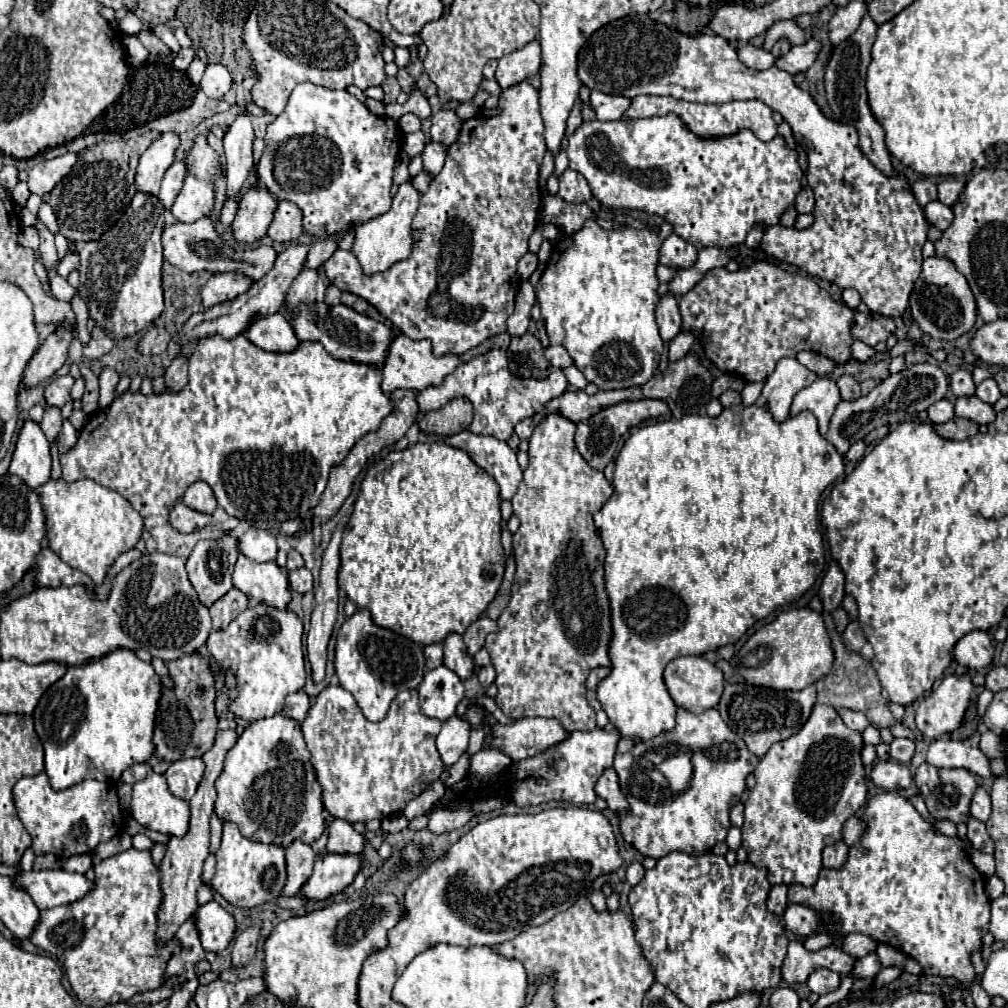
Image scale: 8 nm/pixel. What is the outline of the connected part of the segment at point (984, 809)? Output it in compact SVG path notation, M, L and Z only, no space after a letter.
M977 786L973 800L971 800L971 816L981 822L987 822L991 816L991 800L989 800L987 790L981 786Z

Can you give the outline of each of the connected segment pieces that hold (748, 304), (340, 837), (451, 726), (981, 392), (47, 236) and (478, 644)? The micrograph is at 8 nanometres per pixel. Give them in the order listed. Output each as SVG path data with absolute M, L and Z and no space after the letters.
M761 260L751 268L727 272L725 268L709 270L701 282L697 282L687 294L679 298L679 312L683 318L683 332L693 332L697 338L705 340L707 358L723 372L741 376L745 382L761 382L773 370L777 360L795 356L801 350L811 350L827 356L835 364L845 364L851 358L851 318L853 310L843 302L831 298L829 292L819 288L811 276L783 270L779 264Z
M333 820L329 826L327 852L333 854L359 854L363 850L363 836L353 830L345 820Z
M453 714L453 718L443 722L443 728L437 736L437 750L445 766L453 766L459 760L459 756L467 750L469 732L471 724L465 720L465 716Z
M987 378L983 380L979 386L977 386L977 398L987 402L987 404L995 404L999 398L1001 398L1001 392L997 388L997 382L993 378Z
M37 218L35 222L35 228L39 232L39 252L41 252L41 260L43 260L43 266L49 268L49 266L57 266L57 250L55 250L55 242L53 242L53 234L49 232L49 228Z
M481 616L479 620L475 620L475 622L465 630L465 634L463 634L463 640L465 640L465 644L467 644L467 652L469 652L471 656L475 656L475 654L483 648L485 636L487 636L489 632L493 632L493 630L497 630L497 622L495 622L495 620L489 620L489 618L485 618L485 616Z

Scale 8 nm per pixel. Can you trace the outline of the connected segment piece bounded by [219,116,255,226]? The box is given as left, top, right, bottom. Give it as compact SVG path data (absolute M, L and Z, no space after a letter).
M239 116L231 124L229 132L223 138L225 158L227 158L227 194L225 194L227 198L223 202L219 222L225 226L231 226L231 222L239 210L237 196L243 190L243 184L249 176L249 170L255 166L253 152L251 152L253 138L255 136L253 136L249 116Z

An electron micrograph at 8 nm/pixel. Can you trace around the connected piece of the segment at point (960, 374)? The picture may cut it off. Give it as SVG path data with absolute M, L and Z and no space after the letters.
M957 370L955 374L951 374L949 378L949 386L953 390L953 394L959 398L959 396L973 396L975 394L975 384L973 384L973 378L971 378L971 372L969 370Z

